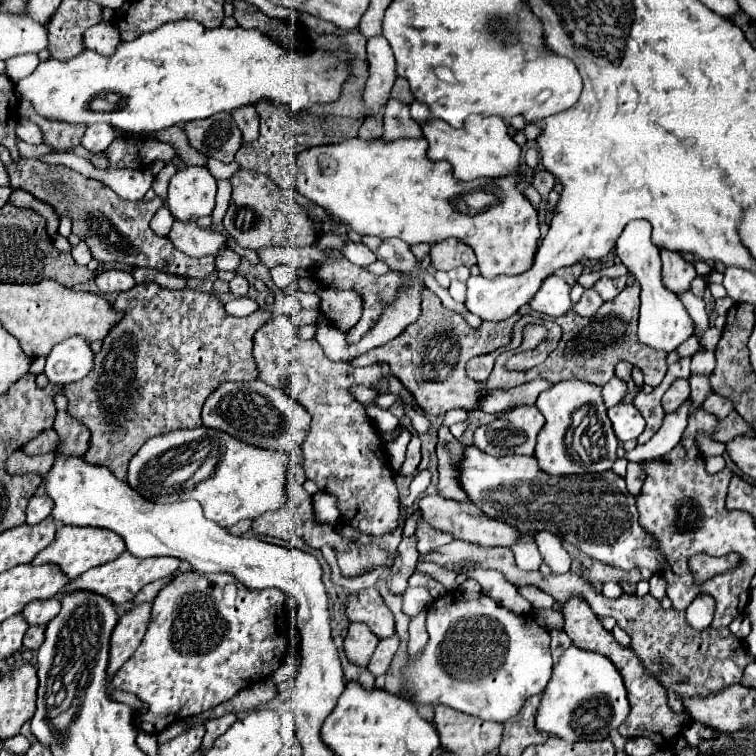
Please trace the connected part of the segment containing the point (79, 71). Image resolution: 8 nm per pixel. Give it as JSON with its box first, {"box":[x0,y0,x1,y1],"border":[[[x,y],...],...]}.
{"box":[16,20,350,132],"border":[[[178,20],[178,22],[166,22],[162,28],[156,28],[154,32],[146,32],[142,36],[138,36],[136,40],[132,42],[120,42],[116,46],[116,52],[110,54],[110,56],[102,56],[94,50],[84,50],[82,54],[70,58],[70,60],[56,60],[56,58],[48,58],[44,62],[38,64],[38,68],[16,82],[16,94],[22,98],[22,100],[28,100],[32,102],[34,110],[48,118],[48,120],[58,120],[58,122],[66,122],[66,124],[96,124],[96,122],[106,122],[114,128],[120,128],[124,132],[158,132],[158,130],[164,130],[164,128],[170,128],[170,126],[176,126],[176,124],[186,124],[186,122],[192,122],[192,120],[200,120],[200,118],[208,118],[212,114],[218,114],[218,112],[230,112],[230,110],[236,110],[244,104],[256,104],[258,100],[266,98],[270,100],[272,104],[288,104],[292,106],[292,110],[306,110],[310,108],[314,102],[334,102],[338,98],[338,92],[340,92],[340,86],[342,82],[346,80],[348,76],[348,60],[350,56],[340,50],[340,52],[322,52],[322,50],[316,50],[312,56],[304,56],[300,52],[288,52],[284,48],[280,48],[276,42],[272,42],[268,36],[264,36],[262,32],[256,32],[256,30],[244,30],[240,26],[228,30],[224,26],[220,28],[214,28],[214,30],[208,30],[204,28],[202,24],[194,22],[194,20]]]}

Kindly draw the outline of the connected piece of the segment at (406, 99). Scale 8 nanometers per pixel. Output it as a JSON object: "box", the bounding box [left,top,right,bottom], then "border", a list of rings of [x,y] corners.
{"box":[392,78,414,104],"border":[[[396,78],[396,82],[394,82],[394,88],[392,88],[392,98],[396,98],[396,100],[402,100],[404,104],[412,104],[412,102],[414,102],[414,96],[412,96],[412,92],[410,92],[410,88],[408,88],[406,80],[402,80],[402,78]]]}

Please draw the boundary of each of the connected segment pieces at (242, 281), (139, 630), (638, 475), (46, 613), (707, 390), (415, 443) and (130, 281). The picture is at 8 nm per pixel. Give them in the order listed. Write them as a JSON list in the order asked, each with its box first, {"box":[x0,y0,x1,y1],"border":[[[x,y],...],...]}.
[{"box":[230,274,250,296],"border":[[[236,274],[234,280],[230,280],[230,290],[236,296],[246,296],[248,294],[248,288],[250,288],[248,286],[248,280],[244,276],[240,276],[240,274]]]},{"box":[110,602,152,676],"border":[[[152,602],[138,604],[138,608],[132,608],[118,620],[110,640],[110,676],[114,676],[114,672],[134,654],[134,648],[138,648],[138,644],[142,642],[142,636],[146,634],[146,628],[150,624],[150,608]]]},{"box":[626,462,644,494],"border":[[[630,462],[628,464],[628,472],[626,472],[626,484],[628,484],[628,492],[630,494],[640,494],[640,488],[642,488],[642,484],[644,484],[644,474],[642,474],[642,470],[640,470],[640,464],[636,464],[636,462]]]},{"box":[22,598,60,626],"border":[[[46,598],[46,600],[34,600],[24,610],[22,616],[30,626],[34,624],[48,624],[54,616],[60,612],[60,600],[58,598]]]},{"box":[690,376,712,406],"border":[[[690,376],[690,398],[696,406],[702,406],[704,400],[712,394],[712,388],[710,388],[710,382],[708,382],[708,376]]]},{"box":[400,434,422,476],"border":[[[412,434],[412,440],[408,444],[408,450],[406,450],[406,460],[400,468],[400,474],[402,476],[412,476],[416,474],[416,468],[420,464],[420,446],[422,446],[422,440],[418,434]]]},{"box":[96,270,136,294],"border":[[[104,270],[96,276],[96,286],[100,288],[102,294],[118,294],[126,292],[136,286],[136,280],[132,278],[130,272],[122,270]]]}]

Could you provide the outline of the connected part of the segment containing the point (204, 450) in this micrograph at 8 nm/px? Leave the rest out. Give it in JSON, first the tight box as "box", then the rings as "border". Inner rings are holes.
{"box":[128,426,290,528],"border":[[[204,426],[192,430],[172,430],[162,436],[150,438],[130,460],[128,466],[128,484],[140,492],[150,502],[176,502],[194,498],[202,504],[204,516],[218,522],[224,528],[234,526],[238,520],[254,520],[266,510],[276,510],[286,500],[286,468],[290,468],[290,456],[286,452],[274,452],[268,448],[254,448],[246,442],[236,440],[230,434],[220,430],[210,430]],[[192,458],[212,458],[218,460],[214,472],[208,480],[186,482],[164,486],[166,478],[192,462]]]}

